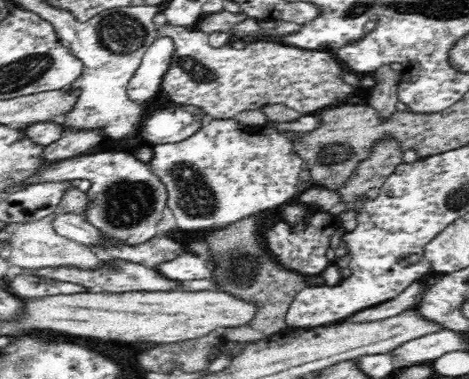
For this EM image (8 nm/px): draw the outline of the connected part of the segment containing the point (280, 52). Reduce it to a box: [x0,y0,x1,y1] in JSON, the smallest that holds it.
[156,22,363,119]

